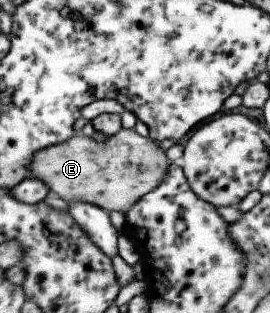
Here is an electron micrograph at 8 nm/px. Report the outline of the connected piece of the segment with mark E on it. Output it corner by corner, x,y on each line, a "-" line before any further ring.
123,129
101,143
79,132
65,144
55,144
39,152
35,156
29,177
42,179
47,185
50,185
51,191
60,195
61,199
69,204
74,201
82,201
98,205
108,212
127,213
142,197
157,189
168,176
171,164
169,164
165,149
161,149
158,143
150,135
143,137
133,129

